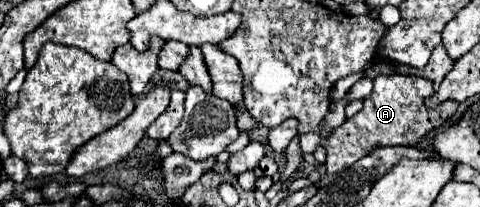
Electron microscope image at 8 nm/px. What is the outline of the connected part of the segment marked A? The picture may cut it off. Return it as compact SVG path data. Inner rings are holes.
M390 74L390 76L378 76L374 78L374 90L368 98L364 98L362 110L348 118L342 126L334 128L330 136L322 136L320 132L300 134L300 148L302 152L314 152L318 146L326 150L326 172L338 174L346 168L350 168L354 162L370 154L378 146L412 146L418 144L418 140L428 134L430 130L438 128L444 120L448 120L458 104L454 100L442 102L442 106L426 108L424 98L428 98L434 92L432 82L420 76L402 76L402 74Z

